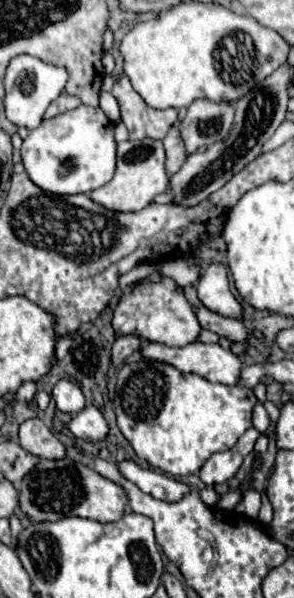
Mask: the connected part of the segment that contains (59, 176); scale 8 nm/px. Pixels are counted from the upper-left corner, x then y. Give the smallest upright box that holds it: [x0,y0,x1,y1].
[22,106,116,194]

